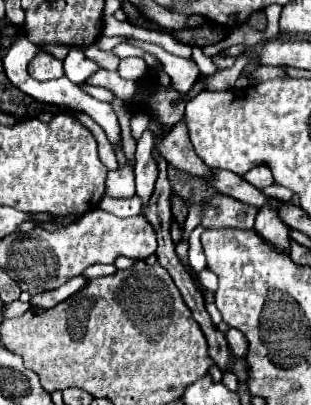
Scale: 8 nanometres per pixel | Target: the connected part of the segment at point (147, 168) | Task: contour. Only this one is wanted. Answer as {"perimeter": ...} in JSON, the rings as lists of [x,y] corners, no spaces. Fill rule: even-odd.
{"perimeter":[[[145,129],[141,139],[137,141],[137,153],[135,153],[135,159],[137,159],[137,165],[135,165],[137,195],[143,201],[143,211],[145,211],[147,203],[149,203],[149,197],[151,197],[149,191],[153,191],[151,181],[157,179],[157,163],[155,163],[153,155],[151,155],[153,143],[155,143],[155,133],[151,129]]]}

